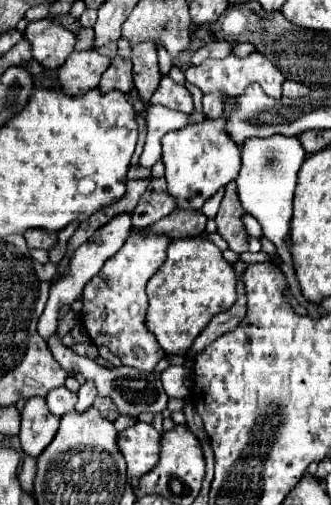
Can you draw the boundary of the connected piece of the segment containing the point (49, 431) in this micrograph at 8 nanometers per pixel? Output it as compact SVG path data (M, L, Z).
M31 397L21 413L21 449L31 457L39 457L39 453L53 441L57 429L59 419L47 409L45 399Z

